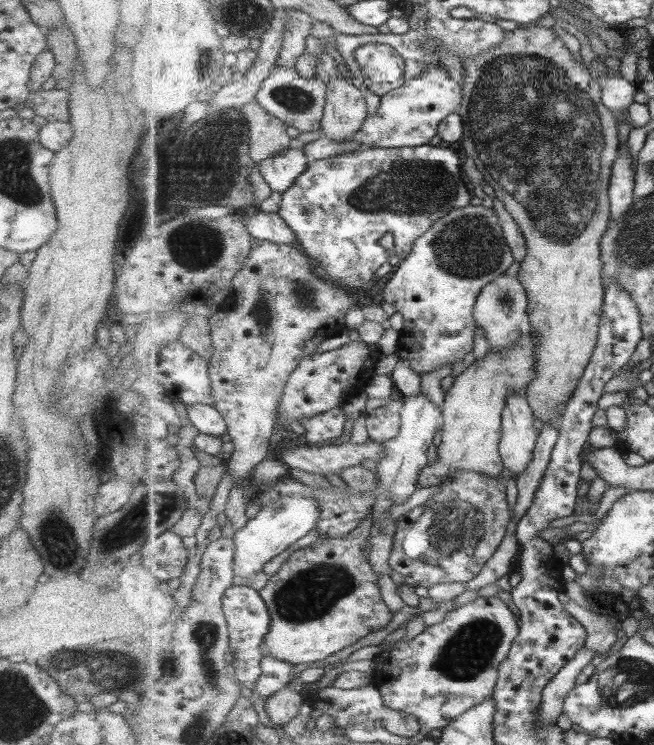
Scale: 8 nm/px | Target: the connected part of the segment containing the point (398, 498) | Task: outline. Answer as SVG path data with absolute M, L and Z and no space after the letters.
M425 394L408 397L402 410L402 425L399 436L384 443L385 456L377 462L377 472L380 482L379 491L386 491L391 496L391 505L402 505L409 500L409 496L417 490L420 472L426 467L427 452L437 436L439 422L443 421L443 408L431 402Z

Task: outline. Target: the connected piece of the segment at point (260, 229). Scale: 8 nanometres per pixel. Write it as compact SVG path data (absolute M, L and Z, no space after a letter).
M245 212L246 225L255 239L267 240L275 244L298 246L298 238L294 230L279 212Z

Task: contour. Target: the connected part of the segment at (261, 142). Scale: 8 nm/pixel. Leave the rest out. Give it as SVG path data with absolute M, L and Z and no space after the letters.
M253 101L241 108L250 126L250 155L257 168L263 160L269 160L291 146L287 135L287 125L276 116L269 114L261 105Z

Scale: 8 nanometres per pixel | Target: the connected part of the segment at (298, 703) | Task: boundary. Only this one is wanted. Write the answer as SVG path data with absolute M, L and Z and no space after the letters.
M285 687L265 700L265 711L268 718L277 726L285 726L293 720L305 704L305 696L300 691L293 691Z

